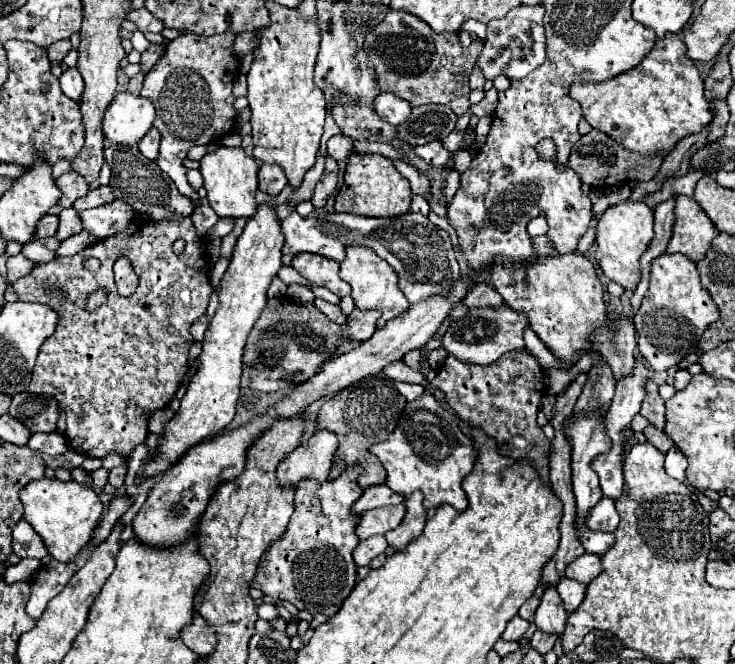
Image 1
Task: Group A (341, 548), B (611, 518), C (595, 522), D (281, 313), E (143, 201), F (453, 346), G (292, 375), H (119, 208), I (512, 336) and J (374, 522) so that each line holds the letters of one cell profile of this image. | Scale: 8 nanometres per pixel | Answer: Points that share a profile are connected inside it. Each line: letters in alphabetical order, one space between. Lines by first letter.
A
B C
D G
E
F I
H
J

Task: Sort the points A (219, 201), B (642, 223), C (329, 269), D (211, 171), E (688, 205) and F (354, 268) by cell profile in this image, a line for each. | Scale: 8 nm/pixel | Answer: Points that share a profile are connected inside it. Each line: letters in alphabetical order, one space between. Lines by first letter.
A D
B
C
E
F

